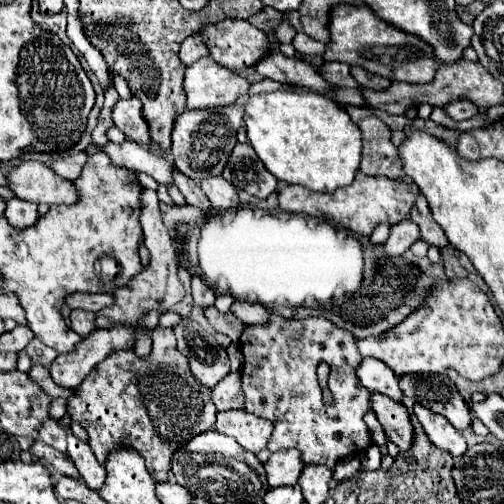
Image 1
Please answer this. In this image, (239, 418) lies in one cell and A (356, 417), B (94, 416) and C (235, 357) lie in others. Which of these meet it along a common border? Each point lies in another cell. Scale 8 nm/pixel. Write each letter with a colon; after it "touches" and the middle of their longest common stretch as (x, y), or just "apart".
A: touches (264, 418)
B: touches (215, 419)
C: apart

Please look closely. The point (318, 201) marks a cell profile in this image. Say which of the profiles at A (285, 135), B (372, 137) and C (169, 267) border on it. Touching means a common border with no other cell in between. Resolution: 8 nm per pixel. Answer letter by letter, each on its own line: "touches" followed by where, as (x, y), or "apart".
A: touches (320, 191)
B: touches (385, 177)
C: apart

